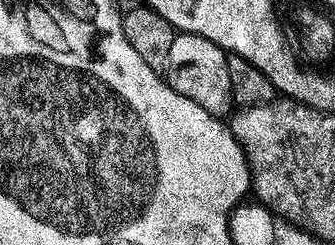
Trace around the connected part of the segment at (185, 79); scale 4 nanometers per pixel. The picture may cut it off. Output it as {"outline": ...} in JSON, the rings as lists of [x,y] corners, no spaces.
{"outline":[[[176,32],[173,48],[169,51],[165,80],[173,87],[173,91],[185,95],[185,99],[193,99],[193,103],[205,107],[205,111],[209,111],[214,117],[226,118],[233,109],[227,58],[228,54],[217,47],[217,43],[201,35]]]}

